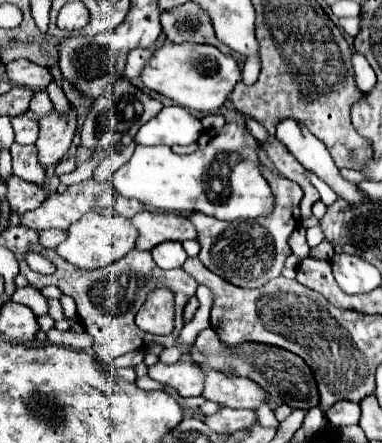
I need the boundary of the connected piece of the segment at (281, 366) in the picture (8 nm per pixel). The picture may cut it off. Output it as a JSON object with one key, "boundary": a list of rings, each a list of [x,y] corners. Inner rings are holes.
{"boundary":[[[211,327],[203,329],[195,341],[195,345],[189,351],[193,363],[207,367],[207,369],[215,369],[221,373],[235,373],[239,377],[249,377],[255,383],[259,383],[273,399],[279,399],[283,403],[287,403],[291,409],[311,409],[319,405],[319,393],[317,393],[317,385],[313,379],[311,369],[307,367],[307,363],[293,355],[291,351],[285,349],[277,349],[271,345],[263,345],[263,343],[243,343],[239,347],[227,347],[221,345],[219,337],[215,335],[215,331]]]}

